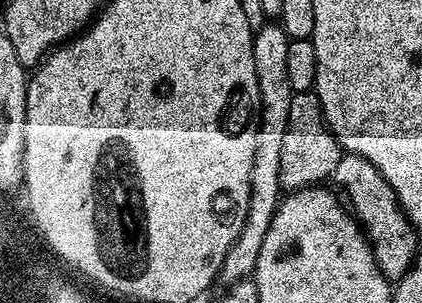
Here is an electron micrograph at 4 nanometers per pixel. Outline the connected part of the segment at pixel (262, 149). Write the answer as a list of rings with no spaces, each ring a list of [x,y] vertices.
[[[262,23],[266,25],[257,26],[254,42],[252,43],[252,63],[255,64],[256,83],[258,84],[258,134],[256,135],[256,153],[252,155],[250,175],[250,198],[248,199],[246,222],[240,231],[238,238],[228,251],[222,270],[221,280],[233,283],[249,278],[256,267],[256,259],[260,259],[260,246],[264,243],[264,235],[272,223],[272,215],[278,209],[280,194],[283,192],[282,184],[278,178],[280,171],[280,147],[284,143],[284,127],[288,127],[288,107],[292,103],[295,92],[288,83],[288,47],[290,41],[283,31],[281,24]]]

